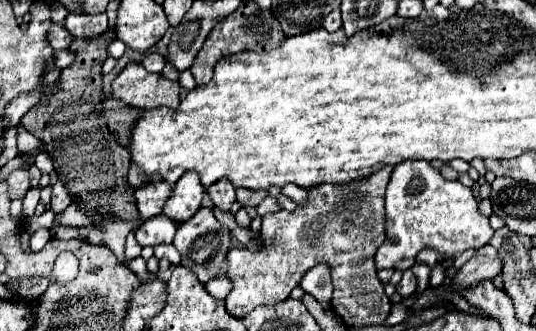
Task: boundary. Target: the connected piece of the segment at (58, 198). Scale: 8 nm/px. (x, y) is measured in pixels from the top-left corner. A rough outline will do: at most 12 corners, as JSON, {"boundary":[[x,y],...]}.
{"boundary":[[61,181],[53,185],[51,211],[61,213],[71,203]]}

